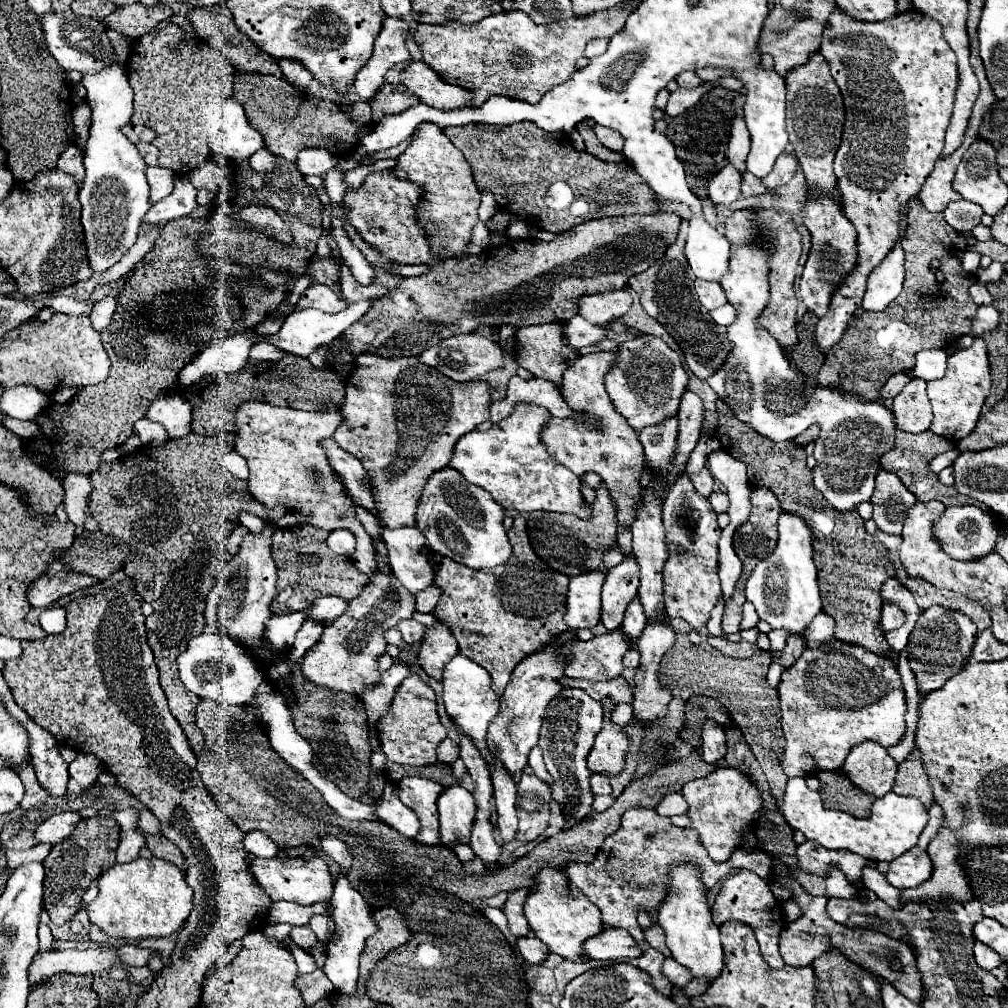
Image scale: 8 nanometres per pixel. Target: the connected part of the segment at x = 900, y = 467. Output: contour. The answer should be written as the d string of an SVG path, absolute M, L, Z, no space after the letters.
M898 430L898 440L896 440L896 446L886 452L880 460L882 464L882 470L886 472L894 472L902 482L904 486L918 498L918 500L938 500L942 502L944 506L964 506L964 504L974 504L974 506L980 506L984 510L990 512L990 508L982 506L980 502L972 502L972 498L966 498L962 494L958 494L958 490L954 486L944 486L940 480L938 480L938 474L934 474L930 470L930 460L940 454L940 452L946 452L946 450L952 450L956 444L926 430L926 432L920 432L920 434L908 434L908 432L902 432Z

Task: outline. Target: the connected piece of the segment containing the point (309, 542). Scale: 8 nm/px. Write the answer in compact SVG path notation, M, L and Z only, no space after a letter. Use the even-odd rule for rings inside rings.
M302 526L294 530L276 530L272 540L272 556L278 566L278 594L272 602L274 614L290 614L308 608L320 596L342 596L344 600L356 598L364 586L366 576L358 574L358 568L348 556L338 556L326 546L328 532Z

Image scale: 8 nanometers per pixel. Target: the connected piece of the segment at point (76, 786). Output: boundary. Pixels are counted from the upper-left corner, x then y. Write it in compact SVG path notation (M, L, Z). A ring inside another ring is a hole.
M78 754L76 760L69 764L69 781L67 784L66 806L64 810L70 810L68 804L88 786L92 786L96 782L96 776L100 774L100 762L98 758L94 758L92 754Z

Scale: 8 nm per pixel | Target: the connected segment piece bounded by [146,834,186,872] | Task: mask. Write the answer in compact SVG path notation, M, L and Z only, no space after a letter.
M146 836L146 846L150 848L150 852L166 862L172 862L174 866L178 866L182 872L186 872L186 860L182 856L182 852L178 850L178 846L174 846L170 840L166 840L164 836Z

